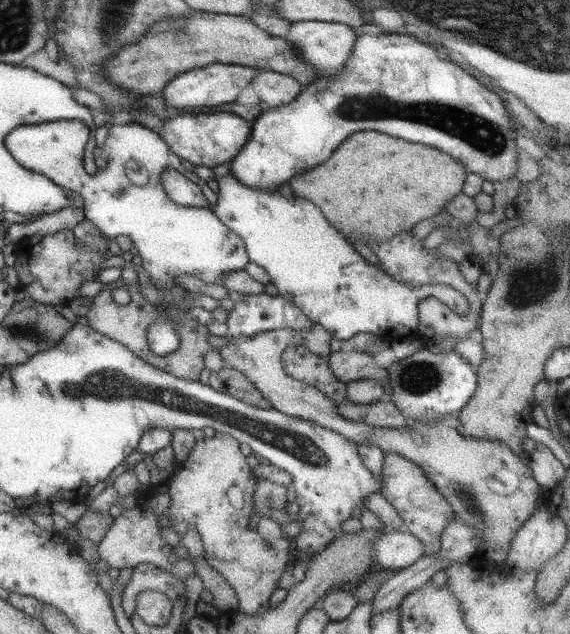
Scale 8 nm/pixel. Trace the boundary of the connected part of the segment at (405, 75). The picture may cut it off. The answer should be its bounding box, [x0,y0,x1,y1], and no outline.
[228,31,518,190]

